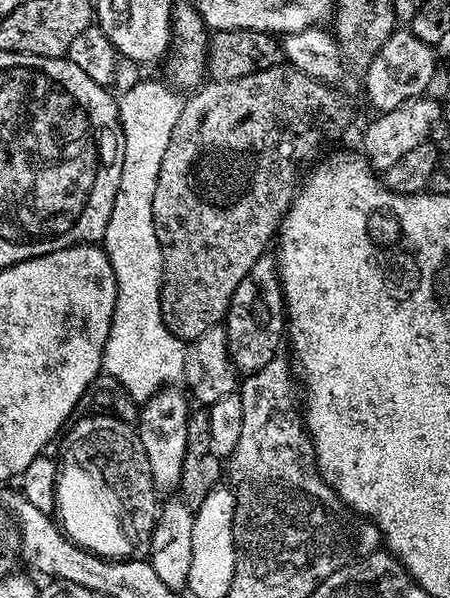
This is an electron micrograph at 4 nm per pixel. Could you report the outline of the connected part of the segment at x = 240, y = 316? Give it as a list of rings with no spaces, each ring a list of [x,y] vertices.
[[[265,254],[254,264],[230,300],[226,319],[228,357],[241,375],[249,376],[266,368],[281,353],[280,341],[286,338],[286,307],[280,289],[275,257]]]

